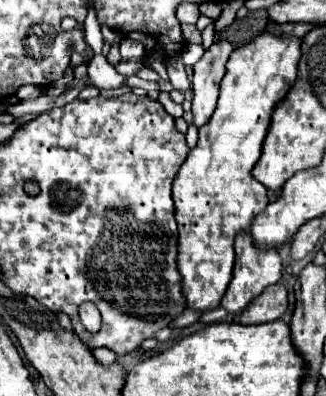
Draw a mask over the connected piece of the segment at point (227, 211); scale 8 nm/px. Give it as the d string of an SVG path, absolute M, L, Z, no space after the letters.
M264 30L246 46L238 46L226 64L228 72L222 80L218 106L210 122L200 130L196 148L190 150L188 160L180 166L174 182L174 208L178 224L178 272L182 278L182 292L186 296L186 306L204 314L220 306L220 300L228 288L234 266L234 236L242 230L250 230L250 224L258 212L268 206L268 190L254 180L250 174L254 164L262 154L262 142L268 134L270 118L274 108L286 98L288 90L297 79L298 62L301 57L300 38L272 34Z

